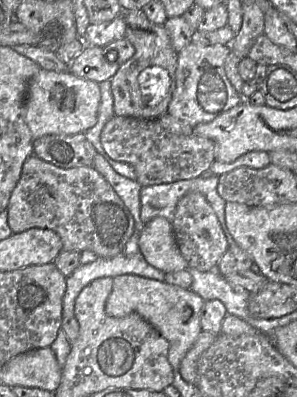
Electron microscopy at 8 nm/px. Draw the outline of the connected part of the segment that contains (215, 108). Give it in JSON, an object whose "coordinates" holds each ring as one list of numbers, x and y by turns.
{"coordinates":[[192,42,179,51,175,71,176,87,166,113,195,127,213,121,223,112,241,103,242,96,225,73,225,61,230,52,229,45,197,45]]}

